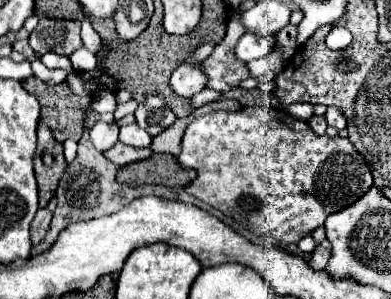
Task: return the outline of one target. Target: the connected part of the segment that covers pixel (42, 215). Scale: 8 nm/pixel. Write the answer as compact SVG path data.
M56 197L44 209L38 209L36 217L32 219L32 223L30 223L30 239L32 239L34 245L44 239L44 235L46 235L46 231L50 227L50 219L52 219L54 207L56 207Z

